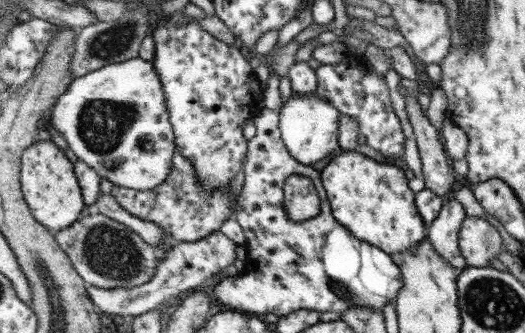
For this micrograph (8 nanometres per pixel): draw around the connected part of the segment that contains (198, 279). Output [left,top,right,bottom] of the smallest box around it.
[87,231,238,317]

